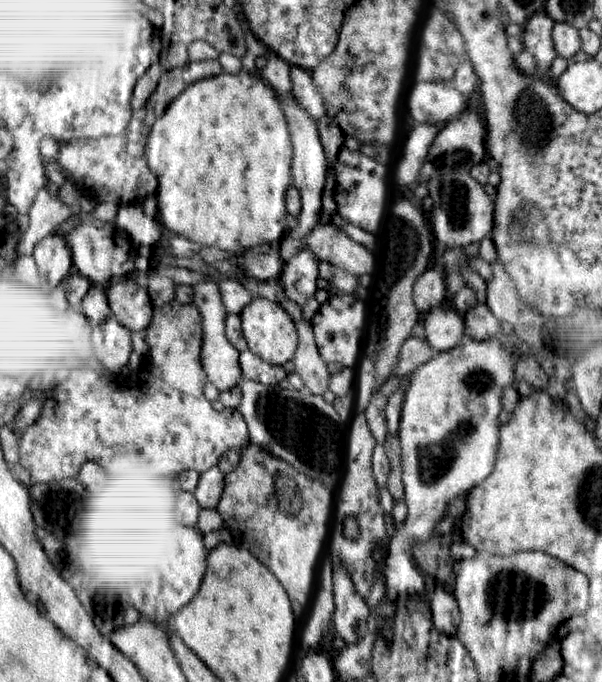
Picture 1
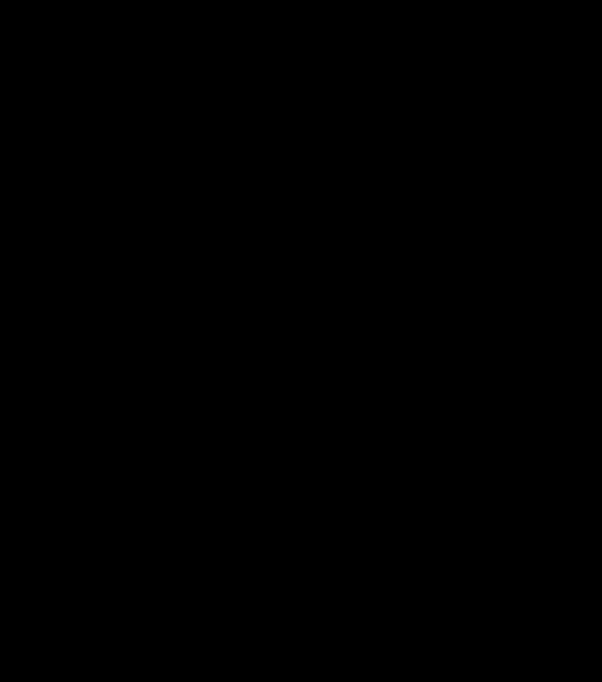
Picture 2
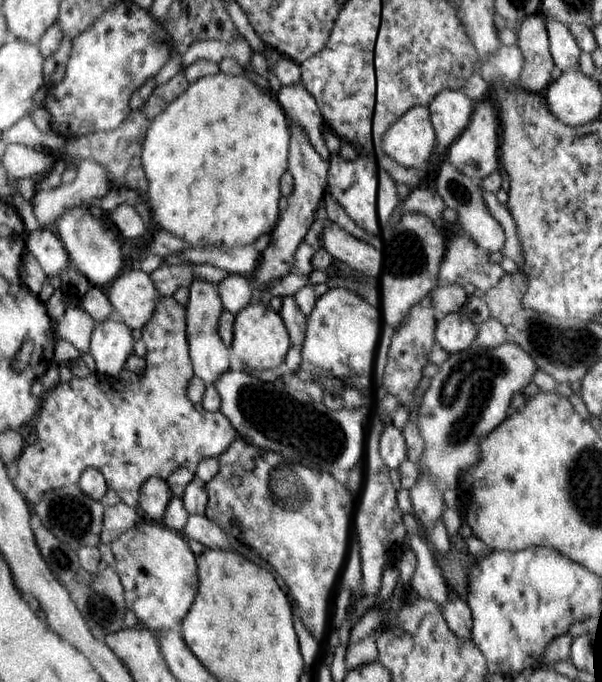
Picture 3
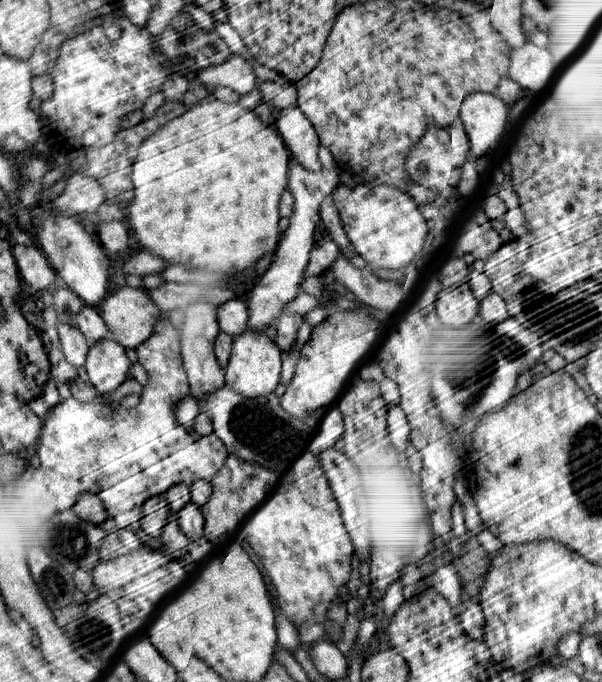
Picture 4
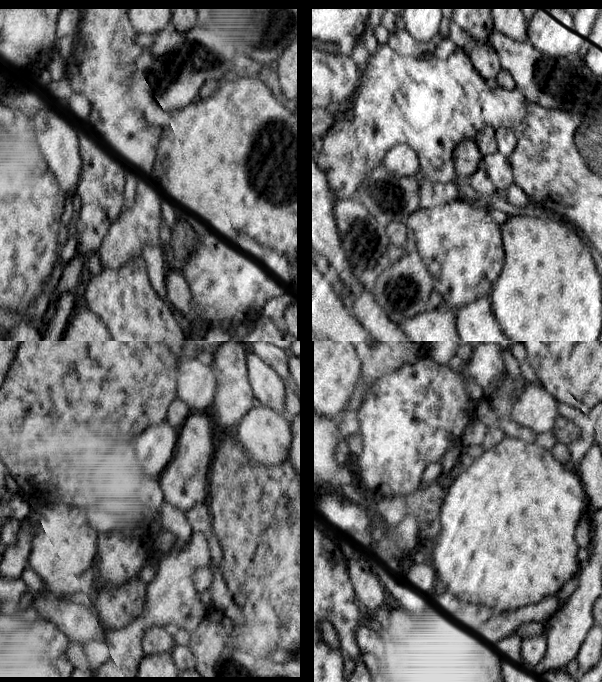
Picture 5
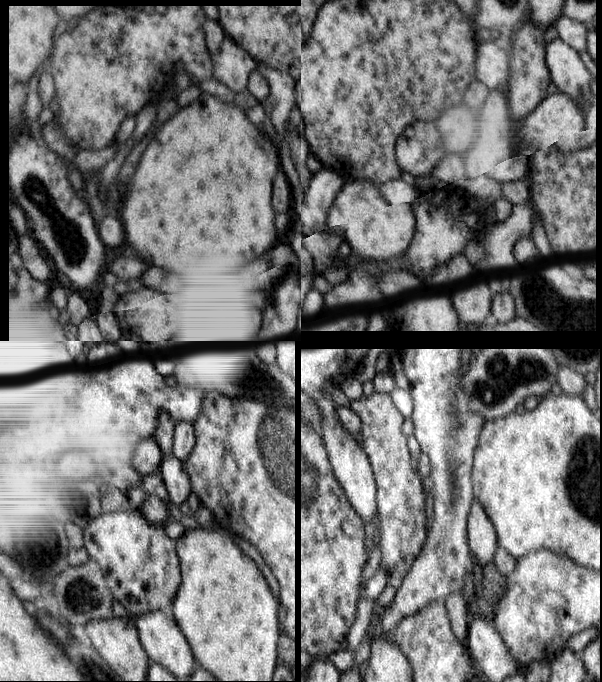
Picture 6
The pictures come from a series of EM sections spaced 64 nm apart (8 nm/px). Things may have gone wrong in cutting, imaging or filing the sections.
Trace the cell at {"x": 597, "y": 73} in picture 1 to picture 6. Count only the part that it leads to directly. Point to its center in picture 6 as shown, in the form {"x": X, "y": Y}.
{"x": 557, "y": 128}

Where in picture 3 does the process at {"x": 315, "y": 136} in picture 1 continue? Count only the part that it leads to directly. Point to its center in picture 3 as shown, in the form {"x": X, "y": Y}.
{"x": 310, "y": 171}

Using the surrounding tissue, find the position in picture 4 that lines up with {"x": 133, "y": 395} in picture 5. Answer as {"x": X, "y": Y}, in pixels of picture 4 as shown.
{"x": 449, "y": 84}

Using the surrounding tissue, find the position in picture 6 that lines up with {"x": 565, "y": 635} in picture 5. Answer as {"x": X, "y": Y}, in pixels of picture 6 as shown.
{"x": 279, "y": 308}

